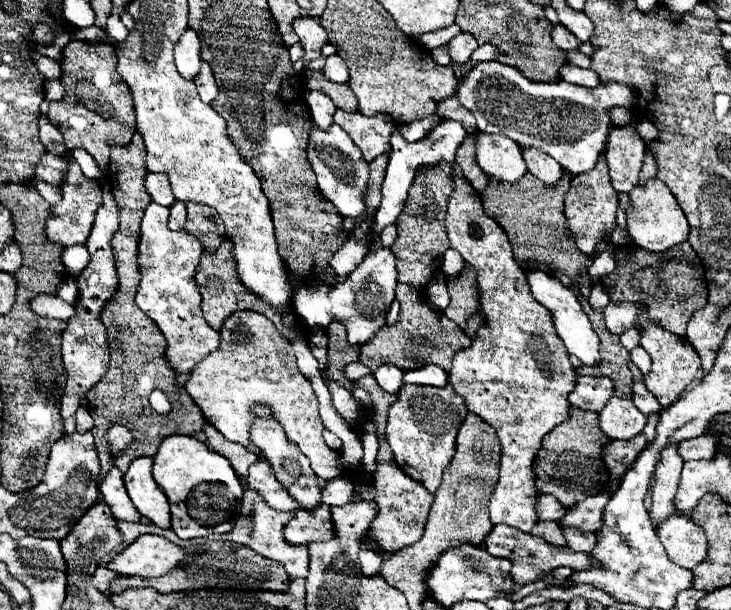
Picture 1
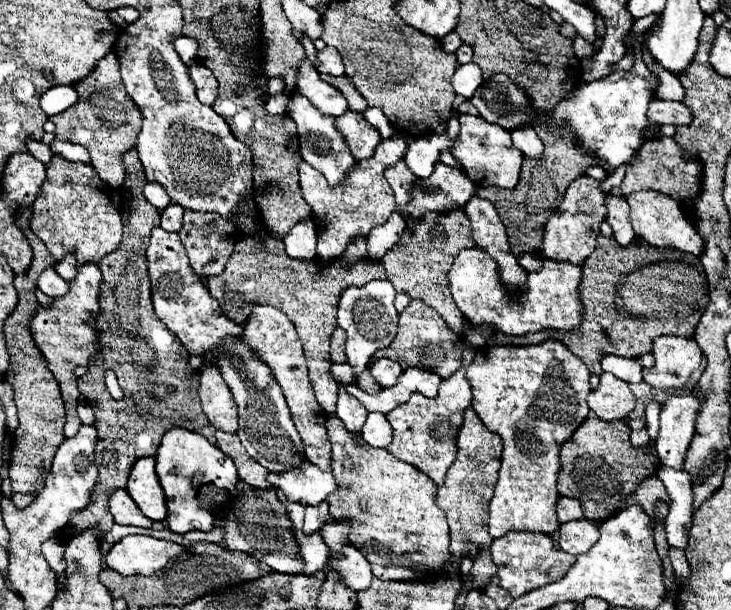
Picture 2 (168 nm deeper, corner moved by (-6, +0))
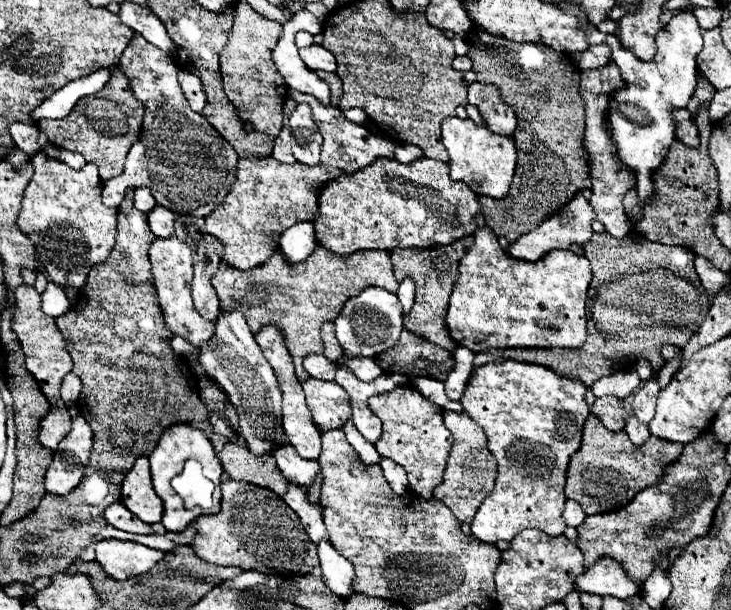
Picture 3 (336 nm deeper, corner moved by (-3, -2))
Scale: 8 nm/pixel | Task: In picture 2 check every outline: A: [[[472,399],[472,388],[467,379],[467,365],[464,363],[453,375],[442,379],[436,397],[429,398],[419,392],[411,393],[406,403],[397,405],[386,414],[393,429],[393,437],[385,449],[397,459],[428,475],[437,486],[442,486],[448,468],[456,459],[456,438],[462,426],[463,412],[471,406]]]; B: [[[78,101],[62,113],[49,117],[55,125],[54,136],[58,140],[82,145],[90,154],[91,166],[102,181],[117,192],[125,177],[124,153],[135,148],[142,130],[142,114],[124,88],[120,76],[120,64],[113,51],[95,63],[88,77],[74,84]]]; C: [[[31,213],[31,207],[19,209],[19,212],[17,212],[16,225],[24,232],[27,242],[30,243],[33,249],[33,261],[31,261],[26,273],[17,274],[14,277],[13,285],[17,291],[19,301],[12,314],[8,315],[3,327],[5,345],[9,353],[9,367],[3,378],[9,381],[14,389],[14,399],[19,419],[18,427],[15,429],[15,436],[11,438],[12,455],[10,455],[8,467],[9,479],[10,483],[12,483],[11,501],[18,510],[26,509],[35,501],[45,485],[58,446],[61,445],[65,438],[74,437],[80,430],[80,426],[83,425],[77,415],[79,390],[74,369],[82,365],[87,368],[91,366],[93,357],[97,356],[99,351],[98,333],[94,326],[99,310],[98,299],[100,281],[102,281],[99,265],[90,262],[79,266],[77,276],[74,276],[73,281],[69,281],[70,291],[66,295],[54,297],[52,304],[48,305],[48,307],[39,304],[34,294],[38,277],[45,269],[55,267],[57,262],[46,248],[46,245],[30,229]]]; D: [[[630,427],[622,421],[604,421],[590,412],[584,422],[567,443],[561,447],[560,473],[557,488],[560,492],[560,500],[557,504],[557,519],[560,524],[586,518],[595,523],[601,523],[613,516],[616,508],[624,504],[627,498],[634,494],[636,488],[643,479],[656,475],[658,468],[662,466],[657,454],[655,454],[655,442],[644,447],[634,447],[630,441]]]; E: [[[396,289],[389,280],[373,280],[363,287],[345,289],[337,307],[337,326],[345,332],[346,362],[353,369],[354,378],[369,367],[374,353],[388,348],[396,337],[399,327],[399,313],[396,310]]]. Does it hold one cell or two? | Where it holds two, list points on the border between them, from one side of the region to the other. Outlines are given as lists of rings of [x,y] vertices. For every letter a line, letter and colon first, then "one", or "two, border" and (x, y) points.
A: one
B: one
C: two, border (39, 304), (30, 320), (30, 332), (57, 383), (65, 413), (62, 426), (65, 437)
D: two, border (560, 496), (575, 498), (581, 504), (584, 517)
E: one

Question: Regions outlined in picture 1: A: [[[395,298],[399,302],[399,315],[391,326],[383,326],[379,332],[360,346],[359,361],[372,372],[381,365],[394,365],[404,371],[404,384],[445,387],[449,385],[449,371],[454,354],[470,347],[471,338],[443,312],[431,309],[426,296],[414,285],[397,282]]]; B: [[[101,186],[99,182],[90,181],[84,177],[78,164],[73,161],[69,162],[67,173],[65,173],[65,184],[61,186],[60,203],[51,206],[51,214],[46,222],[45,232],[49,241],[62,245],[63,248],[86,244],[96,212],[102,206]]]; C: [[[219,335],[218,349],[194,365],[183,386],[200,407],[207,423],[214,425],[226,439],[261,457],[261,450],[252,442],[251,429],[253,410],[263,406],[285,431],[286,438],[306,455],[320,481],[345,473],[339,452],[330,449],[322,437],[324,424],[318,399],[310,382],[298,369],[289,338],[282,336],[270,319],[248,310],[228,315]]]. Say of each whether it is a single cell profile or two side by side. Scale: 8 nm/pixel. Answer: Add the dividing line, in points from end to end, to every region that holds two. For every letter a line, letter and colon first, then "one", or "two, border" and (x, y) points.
A: two, border (404, 372), (408, 369), (430, 363), (437, 364), (448, 372)
B: one
C: one

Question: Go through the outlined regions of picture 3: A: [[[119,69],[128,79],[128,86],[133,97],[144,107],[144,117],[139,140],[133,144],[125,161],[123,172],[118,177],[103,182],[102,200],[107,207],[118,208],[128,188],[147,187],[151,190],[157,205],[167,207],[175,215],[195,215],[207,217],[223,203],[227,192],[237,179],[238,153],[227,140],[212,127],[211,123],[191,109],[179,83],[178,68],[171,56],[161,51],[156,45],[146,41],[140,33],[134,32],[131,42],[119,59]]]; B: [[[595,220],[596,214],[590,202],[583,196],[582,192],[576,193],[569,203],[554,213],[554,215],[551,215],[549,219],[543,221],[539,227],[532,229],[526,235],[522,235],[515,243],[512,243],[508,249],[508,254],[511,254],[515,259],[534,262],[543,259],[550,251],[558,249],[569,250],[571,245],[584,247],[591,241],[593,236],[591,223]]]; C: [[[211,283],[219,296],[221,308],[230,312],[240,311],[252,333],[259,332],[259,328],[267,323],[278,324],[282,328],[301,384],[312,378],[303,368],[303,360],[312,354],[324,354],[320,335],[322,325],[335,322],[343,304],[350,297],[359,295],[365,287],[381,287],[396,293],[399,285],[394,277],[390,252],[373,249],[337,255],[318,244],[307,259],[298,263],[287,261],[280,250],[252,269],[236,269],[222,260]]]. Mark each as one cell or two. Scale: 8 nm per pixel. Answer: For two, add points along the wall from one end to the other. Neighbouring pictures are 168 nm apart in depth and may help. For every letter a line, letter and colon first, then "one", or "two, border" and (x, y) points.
A: one
B: one
C: one

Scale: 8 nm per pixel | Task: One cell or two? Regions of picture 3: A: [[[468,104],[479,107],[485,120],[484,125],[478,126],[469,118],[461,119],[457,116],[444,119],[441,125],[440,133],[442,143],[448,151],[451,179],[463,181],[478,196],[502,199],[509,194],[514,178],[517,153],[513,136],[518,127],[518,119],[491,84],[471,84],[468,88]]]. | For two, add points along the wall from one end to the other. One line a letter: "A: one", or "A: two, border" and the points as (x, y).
A: two, border (483, 125), (488, 126), (498, 134), (512, 138)

